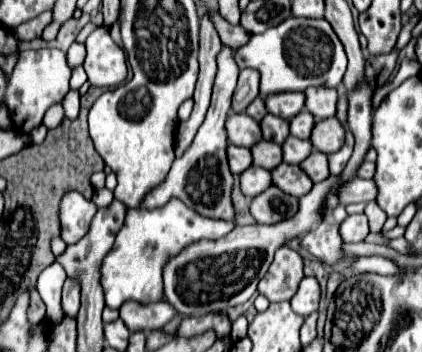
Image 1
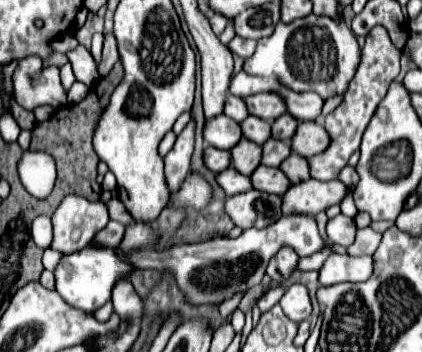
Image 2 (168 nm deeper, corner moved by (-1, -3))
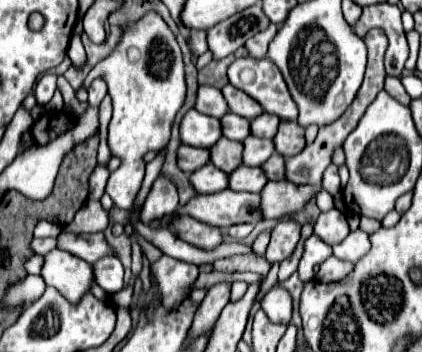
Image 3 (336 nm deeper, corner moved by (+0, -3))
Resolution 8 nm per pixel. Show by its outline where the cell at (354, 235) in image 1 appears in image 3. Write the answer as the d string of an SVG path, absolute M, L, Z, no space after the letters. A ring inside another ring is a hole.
M332 208L332 210L328 210L328 212L322 212L322 214L318 216L318 220L316 220L314 234L316 234L322 242L326 242L326 244L330 244L330 246L340 244L340 242L350 234L346 216L344 216L340 210L336 210L336 208Z

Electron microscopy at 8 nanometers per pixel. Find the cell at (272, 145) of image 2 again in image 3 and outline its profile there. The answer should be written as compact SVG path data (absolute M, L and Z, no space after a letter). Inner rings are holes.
M246 136L242 140L242 146L244 146L244 150L242 150L242 164L246 164L246 166L260 166L260 164L264 164L264 160L268 160L268 156L274 154L272 140Z

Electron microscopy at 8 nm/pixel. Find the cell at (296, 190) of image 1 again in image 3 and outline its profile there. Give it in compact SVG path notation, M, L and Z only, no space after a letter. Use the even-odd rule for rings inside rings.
M244 164L228 174L228 188L234 192L260 192L266 182L268 180L260 168L248 168Z

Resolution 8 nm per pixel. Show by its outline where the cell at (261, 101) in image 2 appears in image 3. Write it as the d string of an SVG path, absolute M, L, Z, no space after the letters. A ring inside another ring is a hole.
M226 84L222 88L222 94L224 94L224 100L228 104L228 110L234 112L234 114L238 114L238 116L242 116L242 118L246 118L246 120L252 120L260 112L264 112L256 104L256 100L252 100L246 92L240 92L238 88L232 88L232 84Z

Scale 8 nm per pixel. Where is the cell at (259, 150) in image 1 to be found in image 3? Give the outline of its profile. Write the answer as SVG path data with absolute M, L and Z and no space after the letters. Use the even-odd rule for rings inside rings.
M220 138L208 150L210 150L210 164L214 164L218 170L232 172L232 168L240 166L240 152L242 152L242 144L240 142L232 142L228 138Z

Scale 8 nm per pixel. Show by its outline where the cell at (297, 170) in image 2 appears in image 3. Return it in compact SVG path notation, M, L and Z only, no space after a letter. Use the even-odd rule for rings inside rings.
M272 154L260 168L268 176L268 180L280 180L280 178L284 178L284 158L280 154Z

